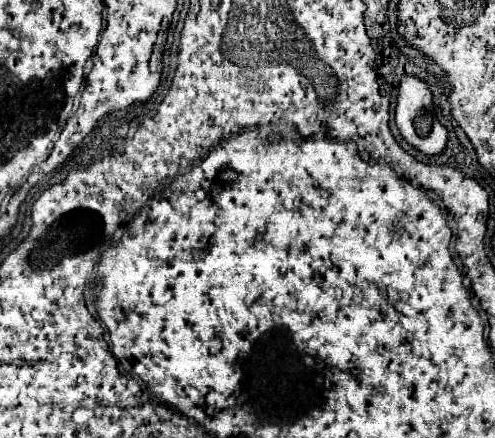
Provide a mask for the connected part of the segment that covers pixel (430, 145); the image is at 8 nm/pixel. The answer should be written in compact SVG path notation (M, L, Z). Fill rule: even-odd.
M402 77L398 85L398 105L396 105L396 127L400 129L402 137L406 139L408 145L418 149L420 153L434 157L444 151L446 145L446 129L440 125L440 121L432 113L432 93L426 89L426 85L418 77ZM422 115L428 115L422 119Z

